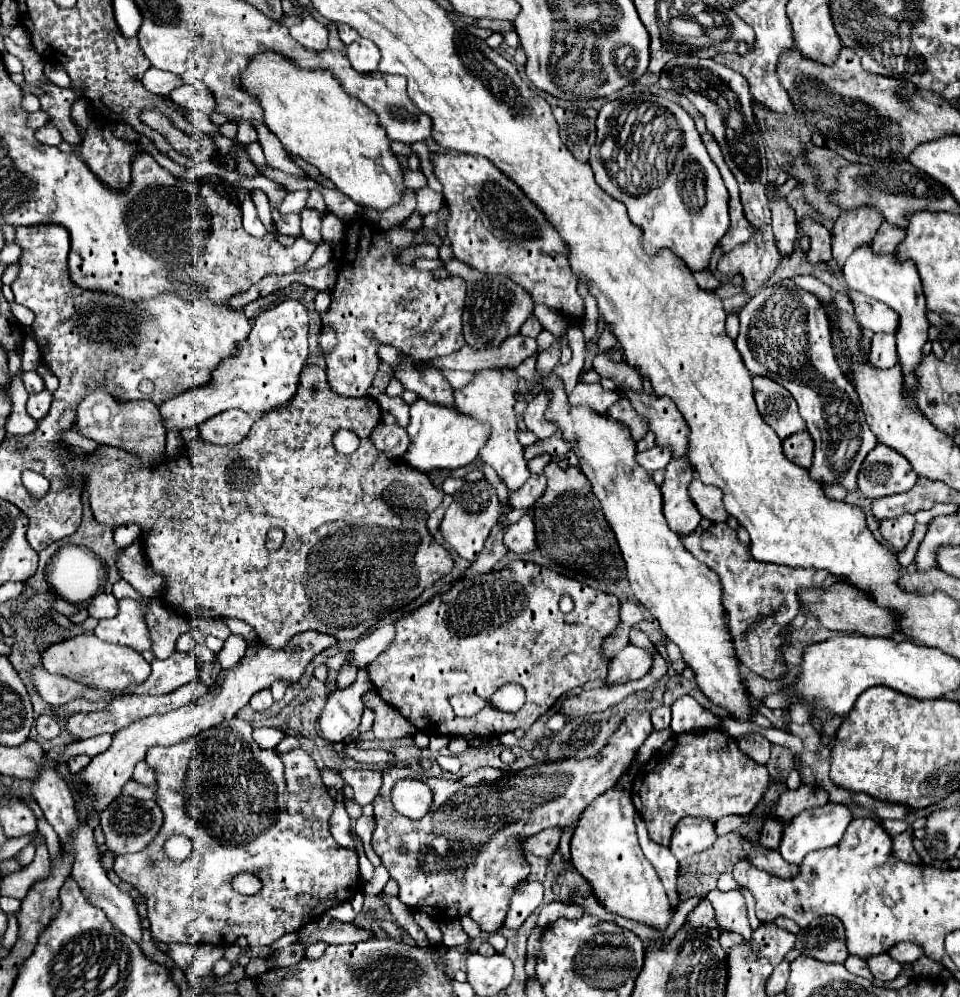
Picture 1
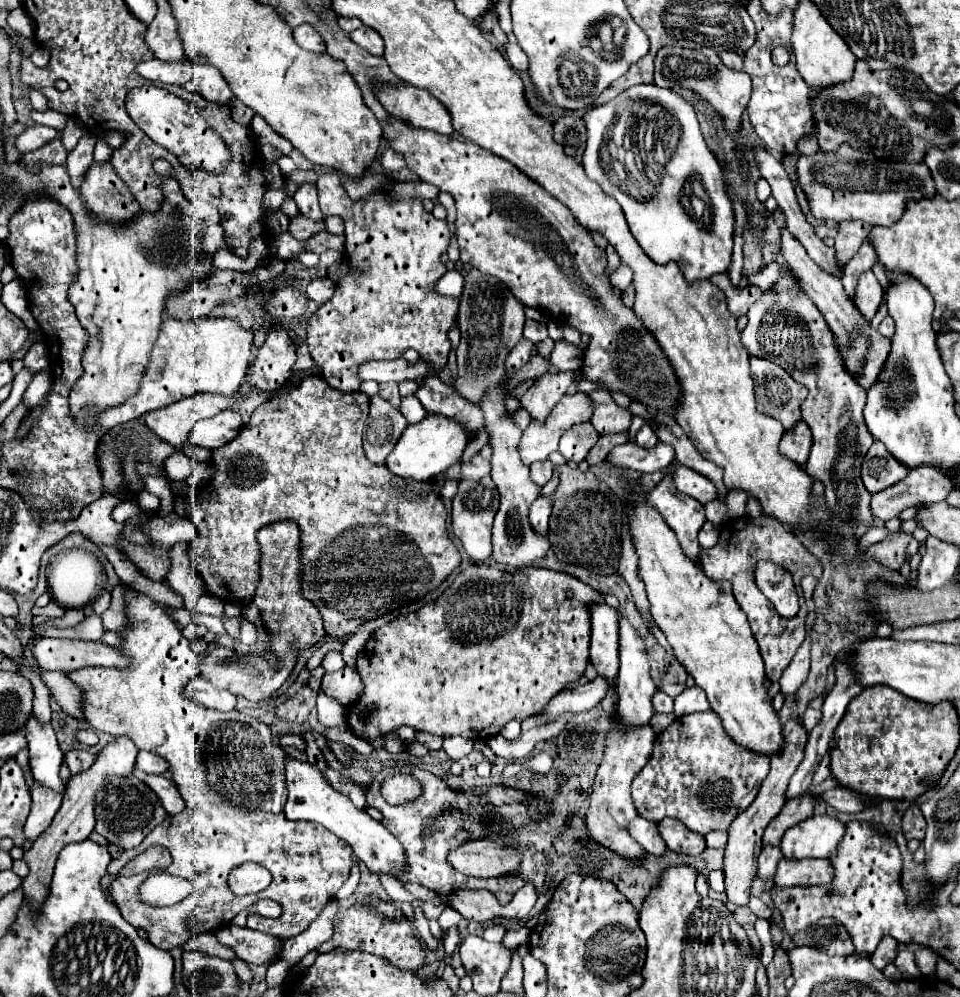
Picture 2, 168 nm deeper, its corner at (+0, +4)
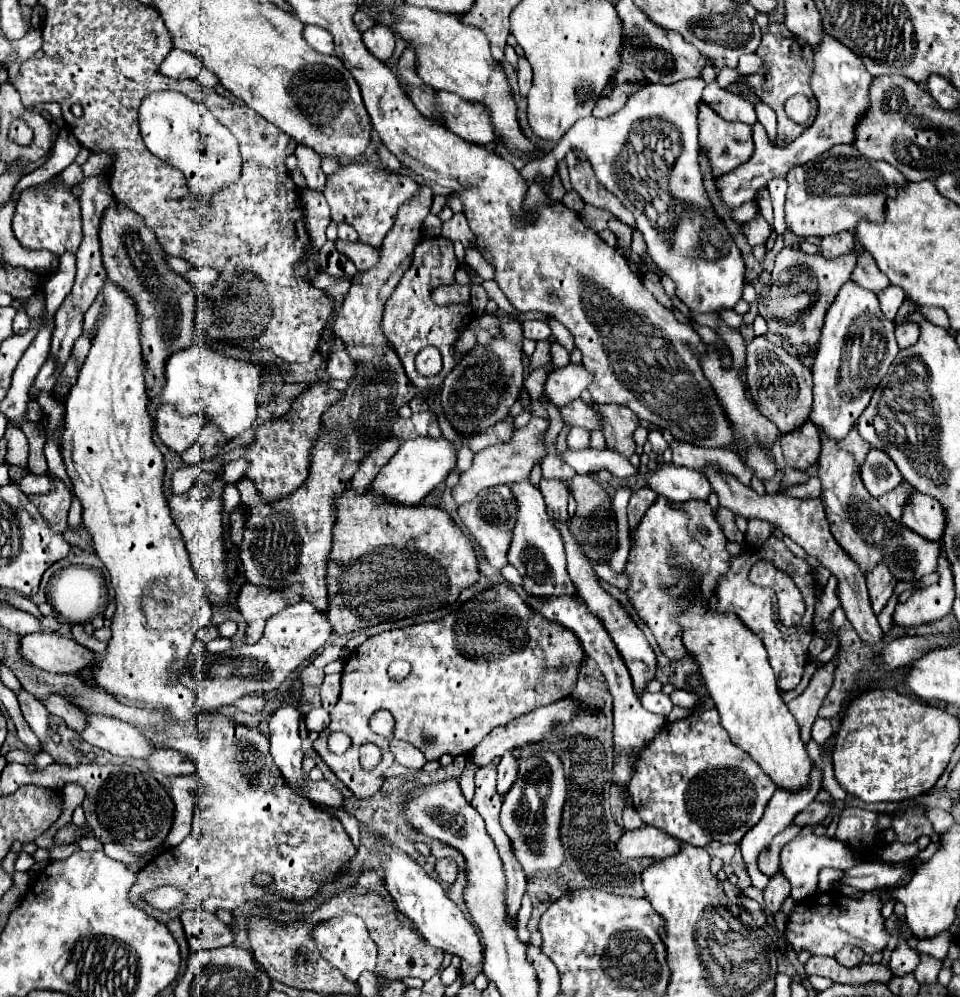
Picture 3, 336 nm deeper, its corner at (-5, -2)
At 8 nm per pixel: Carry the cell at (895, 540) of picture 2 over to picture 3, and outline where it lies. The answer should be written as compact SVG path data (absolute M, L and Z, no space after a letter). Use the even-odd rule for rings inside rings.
M880 565L876 567L874 571L870 571L866 575L866 581L868 581L868 591L870 591L870 603L872 603L872 609L874 613L878 615L884 605L888 603L888 599L892 597L892 591L894 591L894 585L898 583L896 577L888 571L888 567Z

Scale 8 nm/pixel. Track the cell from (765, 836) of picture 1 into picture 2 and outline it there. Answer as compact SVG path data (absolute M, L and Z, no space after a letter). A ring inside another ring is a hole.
M763 845L761 855L759 855L759 871L757 871L757 875L763 881L771 883L779 859L781 859L781 849L779 847L775 847L775 845Z

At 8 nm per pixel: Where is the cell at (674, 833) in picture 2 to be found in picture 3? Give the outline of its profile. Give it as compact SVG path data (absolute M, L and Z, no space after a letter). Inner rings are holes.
M646 825L634 831L624 831L624 835L616 843L616 849L626 859L634 859L634 857L664 859L676 853L676 841L668 833Z

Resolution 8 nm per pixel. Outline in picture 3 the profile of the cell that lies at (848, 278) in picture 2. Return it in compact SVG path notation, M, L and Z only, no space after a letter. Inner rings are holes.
M848 281L828 309L822 327L822 337L812 365L814 403L810 421L818 425L826 437L842 441L868 407L874 389L886 375L898 351L894 323L884 319L876 293Z

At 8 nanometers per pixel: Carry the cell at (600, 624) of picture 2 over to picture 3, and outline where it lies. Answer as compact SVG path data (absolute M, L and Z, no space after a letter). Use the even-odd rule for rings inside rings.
M528 595L528 603L548 621L556 621L560 625L564 625L566 629L570 629L584 653L594 659L598 663L598 667L602 669L608 689L614 697L614 747L616 747L616 761L614 761L614 783L620 785L626 793L628 787L628 775L632 775L632 761L634 755L638 755L644 749L644 743L648 743L648 739L652 739L652 735L656 735L656 731L660 731L660 727L664 727L666 719L644 711L644 707L640 707L640 699L638 693L632 687L632 679L628 673L628 667L624 665L624 661L620 659L620 653L616 651L610 635L604 631L604 627L600 627L600 621L596 617L592 617L592 613L584 607L584 603L580 603L580 599L576 599L576 595L566 595L560 599L548 599L548 603L540 603L540 599L532 599L532 595Z

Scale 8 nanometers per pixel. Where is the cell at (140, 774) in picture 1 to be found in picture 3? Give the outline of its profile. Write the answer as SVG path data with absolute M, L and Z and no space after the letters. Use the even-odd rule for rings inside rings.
M158 749L152 757L148 757L148 763L162 775L190 775L196 771L194 761L176 749Z

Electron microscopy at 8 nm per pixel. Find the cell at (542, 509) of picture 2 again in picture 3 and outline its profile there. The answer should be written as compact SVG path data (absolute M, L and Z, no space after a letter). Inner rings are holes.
M540 479L540 491L546 499L546 507L548 507L548 515L560 515L560 519L568 519L568 497L570 497L570 489L564 481L560 479Z

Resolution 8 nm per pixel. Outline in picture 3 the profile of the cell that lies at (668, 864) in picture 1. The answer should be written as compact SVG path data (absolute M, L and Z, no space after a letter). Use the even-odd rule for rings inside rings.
M626 807L624 813L622 813L622 817L624 817L624 829L626 829L626 831L632 831L632 829L644 825L644 821L642 821L640 815L634 811L634 807Z

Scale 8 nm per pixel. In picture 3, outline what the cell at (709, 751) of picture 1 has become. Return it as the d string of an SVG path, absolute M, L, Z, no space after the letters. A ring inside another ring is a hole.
M698 711L686 719L666 723L634 761L634 773L626 787L634 809L646 825L658 827L672 837L684 839L696 847L708 847L710 841L740 843L740 839L760 821L776 785L760 771L754 759L736 747L720 725L718 711Z

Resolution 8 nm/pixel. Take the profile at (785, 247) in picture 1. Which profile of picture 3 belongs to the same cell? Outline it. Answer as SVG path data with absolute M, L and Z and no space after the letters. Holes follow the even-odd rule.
M908 323L895 326L895 337L900 349L914 345L920 335L917 323Z

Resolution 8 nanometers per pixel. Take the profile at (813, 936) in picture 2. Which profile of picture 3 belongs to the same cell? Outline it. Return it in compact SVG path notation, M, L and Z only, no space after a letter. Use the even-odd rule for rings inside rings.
M844 947L842 951L836 953L836 961L844 967L856 967L862 963L862 957L864 957L864 951L860 951L858 947Z

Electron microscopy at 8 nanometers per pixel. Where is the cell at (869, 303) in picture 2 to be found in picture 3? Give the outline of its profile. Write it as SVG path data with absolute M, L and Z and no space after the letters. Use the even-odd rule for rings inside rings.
M868 251L858 253L858 261L852 271L852 281L856 281L856 285L870 289L874 293L878 293L890 285L888 279L884 279L884 273L876 267L876 261L872 259L872 255Z

